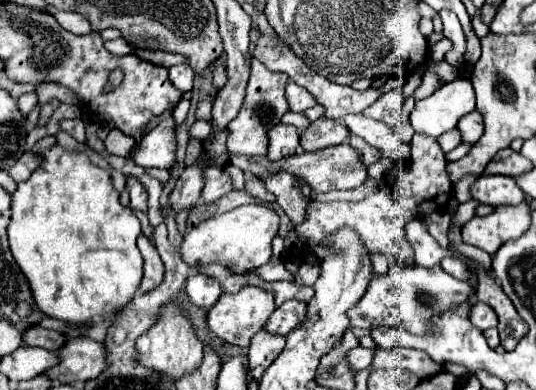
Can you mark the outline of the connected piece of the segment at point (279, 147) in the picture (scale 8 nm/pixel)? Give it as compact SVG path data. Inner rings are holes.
M274 125L268 131L268 159L278 161L296 153L298 147L298 129L294 125Z

